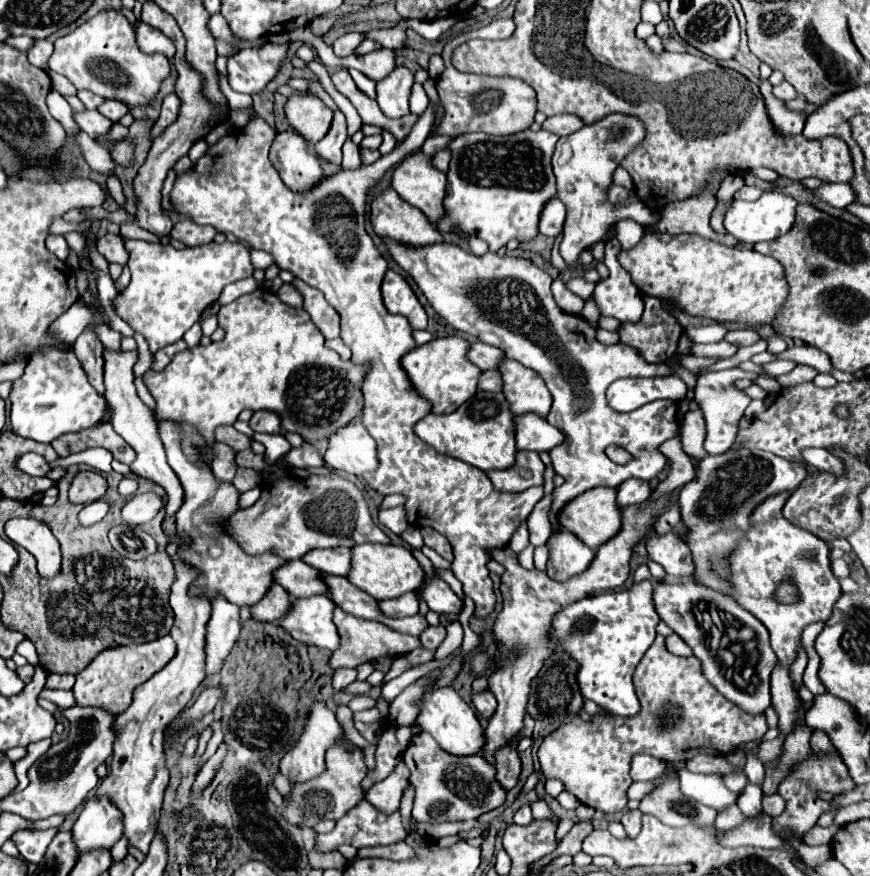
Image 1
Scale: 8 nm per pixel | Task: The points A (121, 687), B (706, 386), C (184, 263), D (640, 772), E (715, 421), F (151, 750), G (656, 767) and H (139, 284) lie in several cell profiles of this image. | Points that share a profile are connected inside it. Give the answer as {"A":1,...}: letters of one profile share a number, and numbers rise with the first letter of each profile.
{"A":1,"B":2,"C":3,"D":4,"E":2,"F":5,"G":4,"H":3}

